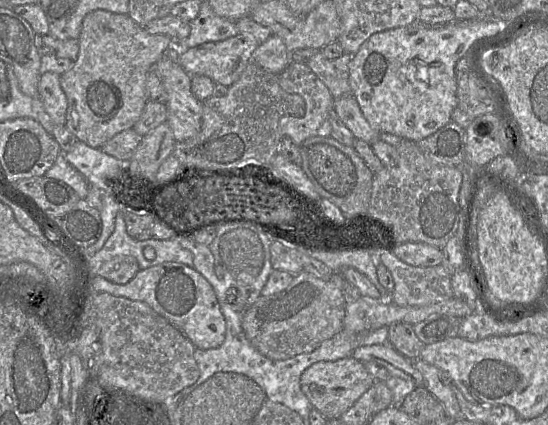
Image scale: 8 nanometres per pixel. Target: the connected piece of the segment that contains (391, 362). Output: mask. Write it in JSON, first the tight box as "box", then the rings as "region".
{"box":[351,344,424,387],"region":[[[389,344],[360,346],[353,350],[351,357],[361,362],[374,362],[387,369],[390,376],[412,382],[415,387],[424,387],[422,374],[411,360],[397,352]]]}

